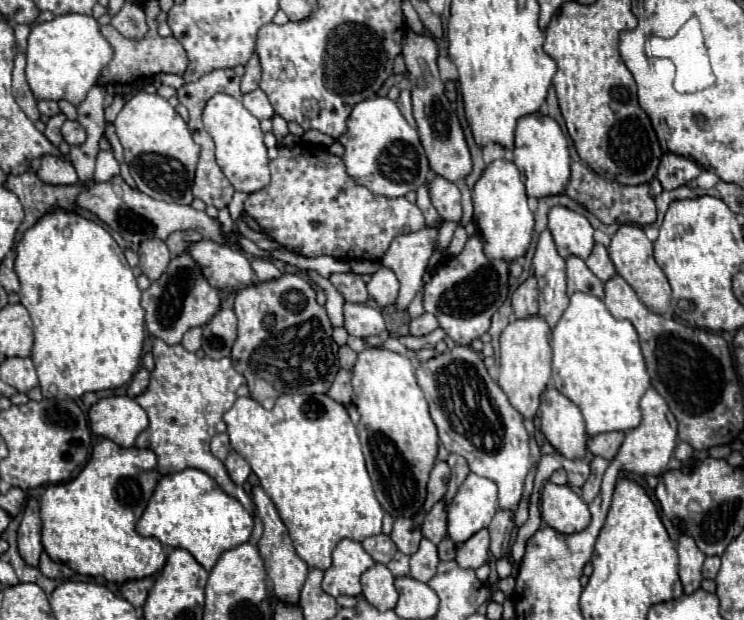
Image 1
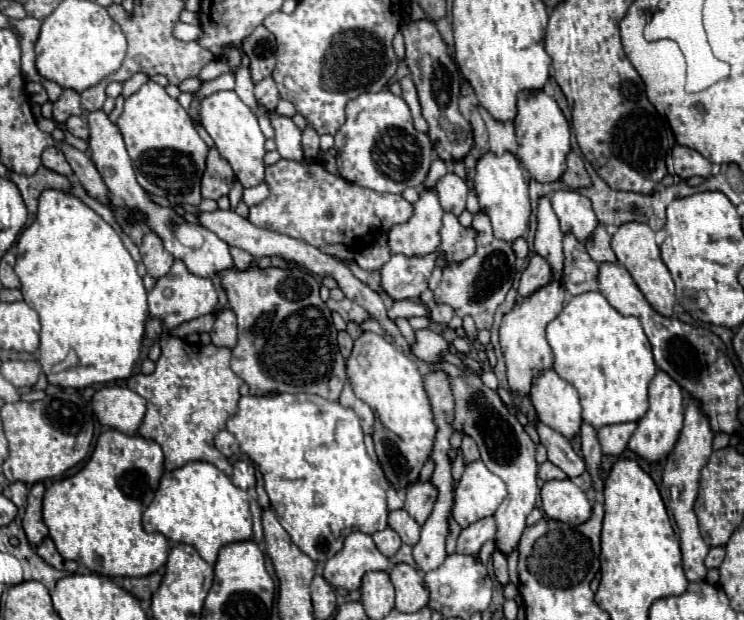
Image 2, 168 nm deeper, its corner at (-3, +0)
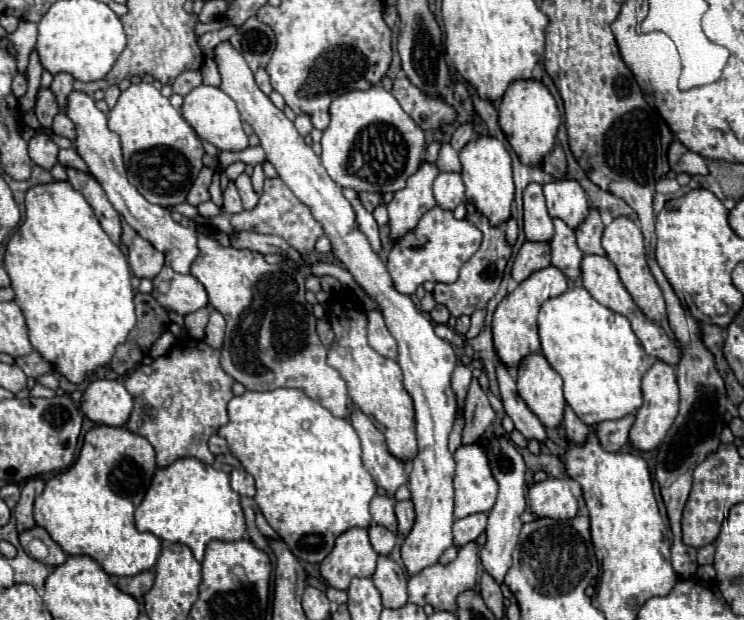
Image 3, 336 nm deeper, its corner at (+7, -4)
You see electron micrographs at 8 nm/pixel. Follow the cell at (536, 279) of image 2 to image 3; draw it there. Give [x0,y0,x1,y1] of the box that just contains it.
[512,241,550,283]

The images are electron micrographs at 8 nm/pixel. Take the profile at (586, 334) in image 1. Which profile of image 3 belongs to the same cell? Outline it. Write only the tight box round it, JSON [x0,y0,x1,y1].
[538,285,648,427]

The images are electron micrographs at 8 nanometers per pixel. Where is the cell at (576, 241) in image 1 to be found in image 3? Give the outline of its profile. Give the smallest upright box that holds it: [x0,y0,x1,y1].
[544,179,588,227]

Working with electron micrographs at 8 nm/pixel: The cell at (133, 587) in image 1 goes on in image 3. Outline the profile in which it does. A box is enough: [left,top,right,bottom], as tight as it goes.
[116,571,154,601]

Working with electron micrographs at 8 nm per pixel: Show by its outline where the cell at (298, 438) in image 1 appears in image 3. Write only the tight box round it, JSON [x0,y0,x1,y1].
[218,387,376,563]

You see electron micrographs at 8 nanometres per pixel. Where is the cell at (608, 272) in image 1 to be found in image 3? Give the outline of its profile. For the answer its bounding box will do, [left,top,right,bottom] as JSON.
[576,207,604,255]

